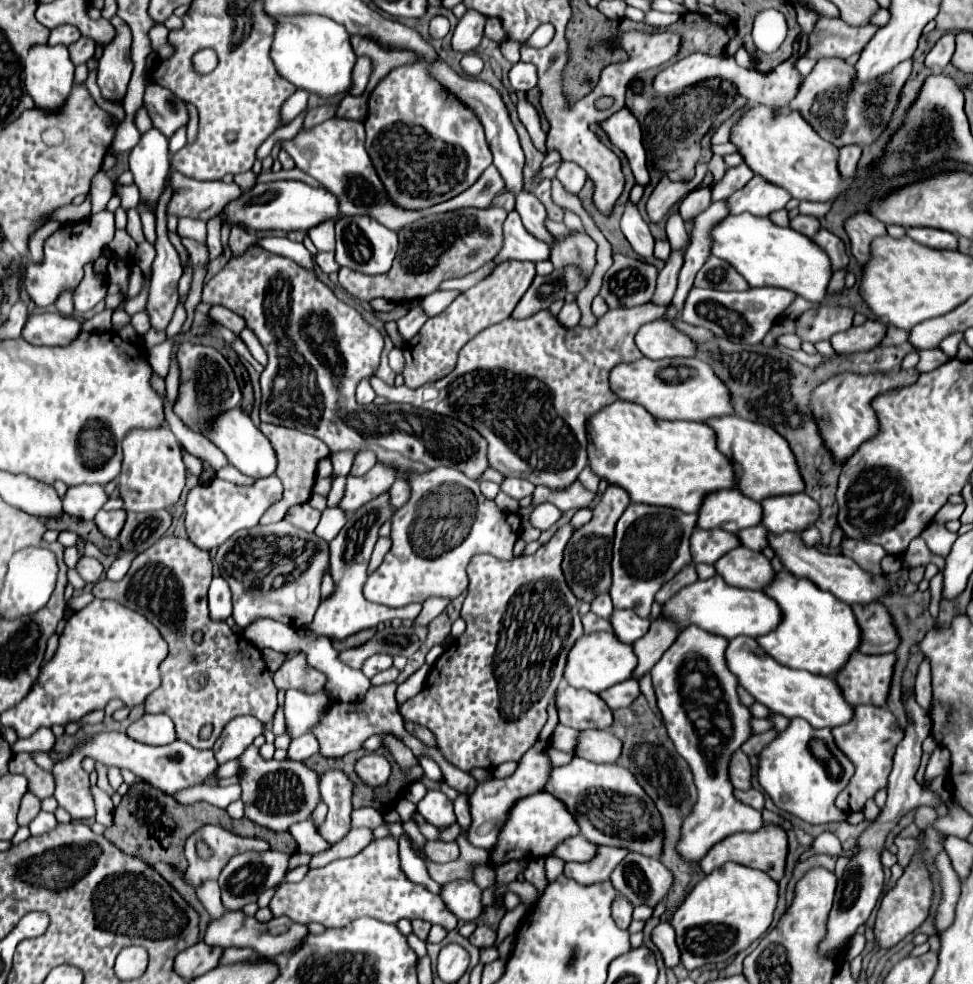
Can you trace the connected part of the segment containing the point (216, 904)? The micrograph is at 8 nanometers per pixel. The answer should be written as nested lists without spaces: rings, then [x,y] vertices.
[[[212,880],[212,882],[204,882],[204,886],[198,886],[196,888],[196,894],[200,898],[200,902],[204,904],[204,908],[210,912],[210,916],[214,920],[222,918],[226,914],[222,902],[220,902],[220,888],[218,888],[218,882]]]

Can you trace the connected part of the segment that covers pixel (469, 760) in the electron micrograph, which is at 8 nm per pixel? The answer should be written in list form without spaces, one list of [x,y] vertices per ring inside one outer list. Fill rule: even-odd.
[[[562,524],[556,534],[546,542],[542,544],[530,558],[512,558],[512,560],[498,560],[494,556],[488,556],[488,554],[478,554],[472,558],[472,562],[468,564],[468,578],[470,578],[470,586],[468,586],[468,594],[466,594],[466,600],[464,600],[464,606],[462,606],[462,618],[466,620],[466,632],[456,638],[448,648],[446,652],[434,662],[434,666],[430,668],[430,674],[428,674],[428,682],[426,682],[426,688],[416,694],[414,698],[410,698],[408,702],[402,704],[400,708],[400,714],[404,720],[412,720],[416,724],[422,724],[426,726],[434,738],[436,738],[436,748],[442,752],[442,756],[452,764],[456,766],[458,770],[462,772],[470,772],[474,768],[488,768],[488,770],[494,770],[496,766],[500,766],[502,762],[508,762],[508,760],[514,760],[518,762],[522,758],[522,754],[534,744],[534,740],[538,738],[540,730],[544,728],[546,724],[546,708],[550,704],[550,700],[554,698],[556,690],[558,690],[558,684],[560,680],[564,678],[564,666],[566,666],[566,654],[570,652],[570,646],[574,646],[574,642],[584,634],[582,632],[582,622],[580,622],[580,614],[578,614],[578,600],[576,596],[570,592],[564,576],[562,576],[562,570],[560,570],[560,562],[562,562],[562,552],[564,552],[564,546],[566,542],[570,540],[572,536],[572,524]]]

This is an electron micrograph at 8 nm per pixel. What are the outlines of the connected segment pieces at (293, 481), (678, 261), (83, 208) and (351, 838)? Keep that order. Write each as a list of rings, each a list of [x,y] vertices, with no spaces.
[[[262,422],[260,424],[260,430],[266,434],[266,438],[272,442],[276,454],[278,454],[278,470],[276,470],[276,476],[280,476],[282,484],[284,484],[284,496],[280,502],[272,504],[264,516],[262,516],[262,524],[272,524],[272,522],[278,522],[284,518],[286,510],[290,506],[296,506],[296,504],[302,504],[310,498],[312,494],[312,486],[314,486],[314,478],[316,478],[316,464],[322,456],[328,456],[330,450],[328,446],[314,438],[312,434],[304,434],[300,430],[294,430],[294,428],[284,428],[284,426],[274,426],[274,424],[266,424]]]
[[[672,252],[664,270],[658,274],[656,292],[654,292],[654,298],[652,298],[654,304],[668,306],[672,302],[672,296],[674,296],[674,290],[676,290],[676,278],[678,278],[678,272],[680,272],[682,262],[684,262],[682,254],[684,252]]]
[[[90,192],[86,194],[86,200],[76,206],[76,204],[70,204],[70,206],[62,206],[58,210],[54,210],[52,214],[52,220],[58,220],[62,224],[70,224],[70,222],[82,222],[86,218],[90,218],[90,212],[92,210],[92,202],[90,202]]]
[[[352,828],[352,830],[346,834],[346,838],[342,838],[340,842],[336,842],[334,846],[330,846],[328,850],[318,852],[316,856],[312,856],[310,868],[320,868],[320,866],[326,866],[326,864],[332,862],[332,860],[346,858],[346,856],[354,856],[354,854],[358,854],[362,848],[366,848],[372,840],[374,840],[372,830],[362,830],[362,828],[356,830],[356,828]]]

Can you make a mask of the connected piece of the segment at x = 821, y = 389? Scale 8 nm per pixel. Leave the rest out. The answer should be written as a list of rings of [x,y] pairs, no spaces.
[[[898,370],[898,372],[886,372],[886,374],[838,374],[834,378],[830,378],[828,382],[820,384],[814,394],[812,394],[812,410],[816,416],[816,422],[820,426],[822,438],[826,442],[826,446],[832,450],[832,454],[838,460],[846,460],[850,458],[858,446],[866,440],[870,440],[876,432],[878,432],[878,420],[876,414],[870,406],[870,400],[884,392],[884,390],[892,390],[892,388],[900,388],[900,386],[908,386],[918,378],[918,370]]]

